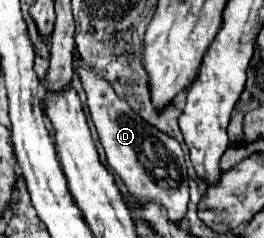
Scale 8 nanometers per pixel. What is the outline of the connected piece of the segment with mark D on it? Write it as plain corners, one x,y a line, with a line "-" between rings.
82,60
74,62
74,66
78,68
82,86
88,94
86,102
92,114
92,122
98,130
112,172
122,178
124,186
132,198
136,198
136,202
146,204
156,200
166,208
170,222
180,222
188,212
188,168
178,140
144,122
122,98
116,96
112,86
98,78

